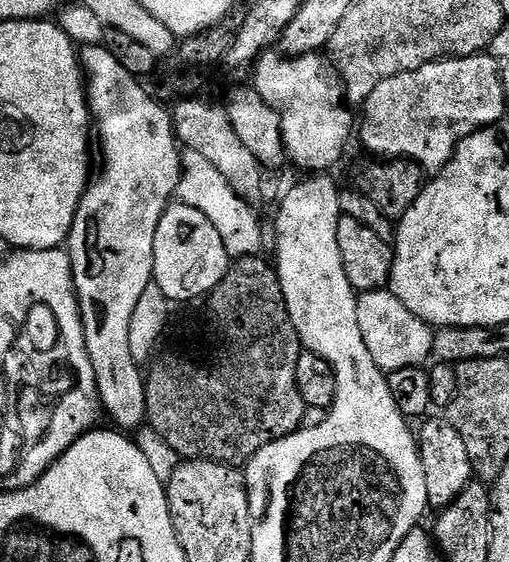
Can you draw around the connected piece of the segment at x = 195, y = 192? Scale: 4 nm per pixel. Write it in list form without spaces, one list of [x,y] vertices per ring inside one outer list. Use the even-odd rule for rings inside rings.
[[[189,152],[182,154],[182,179],[176,198],[181,205],[196,208],[204,212],[208,220],[212,220],[231,259],[253,258],[263,253],[262,226],[254,215],[255,207],[248,204],[245,198],[241,198],[232,188],[232,184],[228,184],[228,180],[224,180],[224,176],[220,176],[220,172],[216,172],[216,168],[212,168],[212,164],[204,160],[204,156]]]

